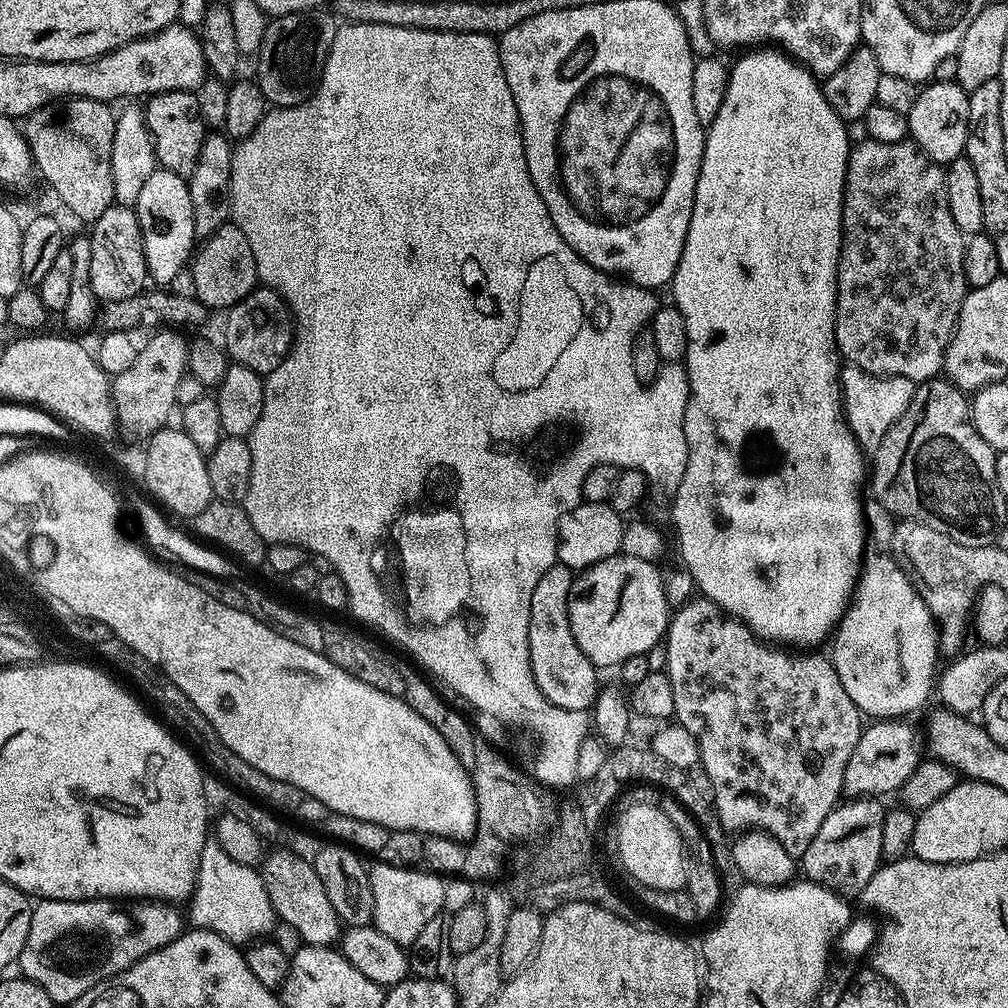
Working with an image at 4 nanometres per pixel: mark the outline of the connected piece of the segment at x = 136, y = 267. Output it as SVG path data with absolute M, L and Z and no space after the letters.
M113 203L98 219L91 221L90 286L97 301L107 302L141 295L145 291L144 280L149 279L144 239L138 226L135 207Z

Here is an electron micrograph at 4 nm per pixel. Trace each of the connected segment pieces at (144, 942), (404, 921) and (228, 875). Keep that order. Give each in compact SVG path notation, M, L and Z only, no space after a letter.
M40 900L32 909L30 918L30 934L26 934L26 946L22 950L18 961L18 968L21 968L23 979L33 980L38 986L46 990L46 994L52 999L53 1005L67 1006L74 1002L86 990L90 990L98 982L108 980L112 976L117 976L119 972L126 971L130 966L134 966L144 956L149 956L154 950L174 942L180 937L182 925L180 925L180 916L175 912L173 905L168 902L121 902L118 900Z
M376 862L368 868L370 890L374 894L374 914L372 924L386 938L399 944L410 946L426 922L435 916L441 915L444 903L442 902L442 886L444 880L432 871L419 872L416 866L401 866L396 863Z
M214 842L205 844L202 850L196 888L188 906L192 928L204 928L237 946L248 946L267 937L278 923L274 906L266 894L263 875L251 864L234 862L234 858Z

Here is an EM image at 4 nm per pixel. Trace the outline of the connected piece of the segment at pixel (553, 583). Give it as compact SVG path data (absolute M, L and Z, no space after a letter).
M559 562L550 566L546 574L542 574L538 586L534 586L534 594L530 598L530 634L528 635L528 649L530 650L530 666L534 674L534 682L538 682L538 690L554 706L562 710L578 710L579 712L588 712L596 703L596 693L598 683L596 684L596 675L598 669L596 665L582 654L578 642L574 642L574 634L570 630L570 614L568 613L568 599L574 579L573 569L567 568Z

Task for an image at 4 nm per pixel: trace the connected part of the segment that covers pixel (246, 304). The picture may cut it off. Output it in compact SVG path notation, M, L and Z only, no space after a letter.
M257 286L242 302L227 309L222 348L235 363L254 370L261 378L268 376L284 361L292 349L294 321L288 305L273 288Z

